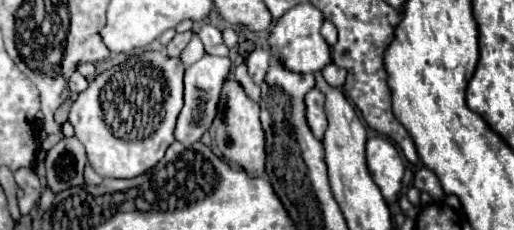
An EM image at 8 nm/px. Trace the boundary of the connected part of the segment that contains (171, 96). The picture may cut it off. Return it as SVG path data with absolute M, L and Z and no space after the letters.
M146 51L130 57L122 65L116 65L100 73L86 91L78 95L70 109L70 123L76 137L82 141L88 153L88 163L102 177L132 179L154 167L174 141L174 125L182 109L182 77L184 65L180 59L170 59L160 51Z

